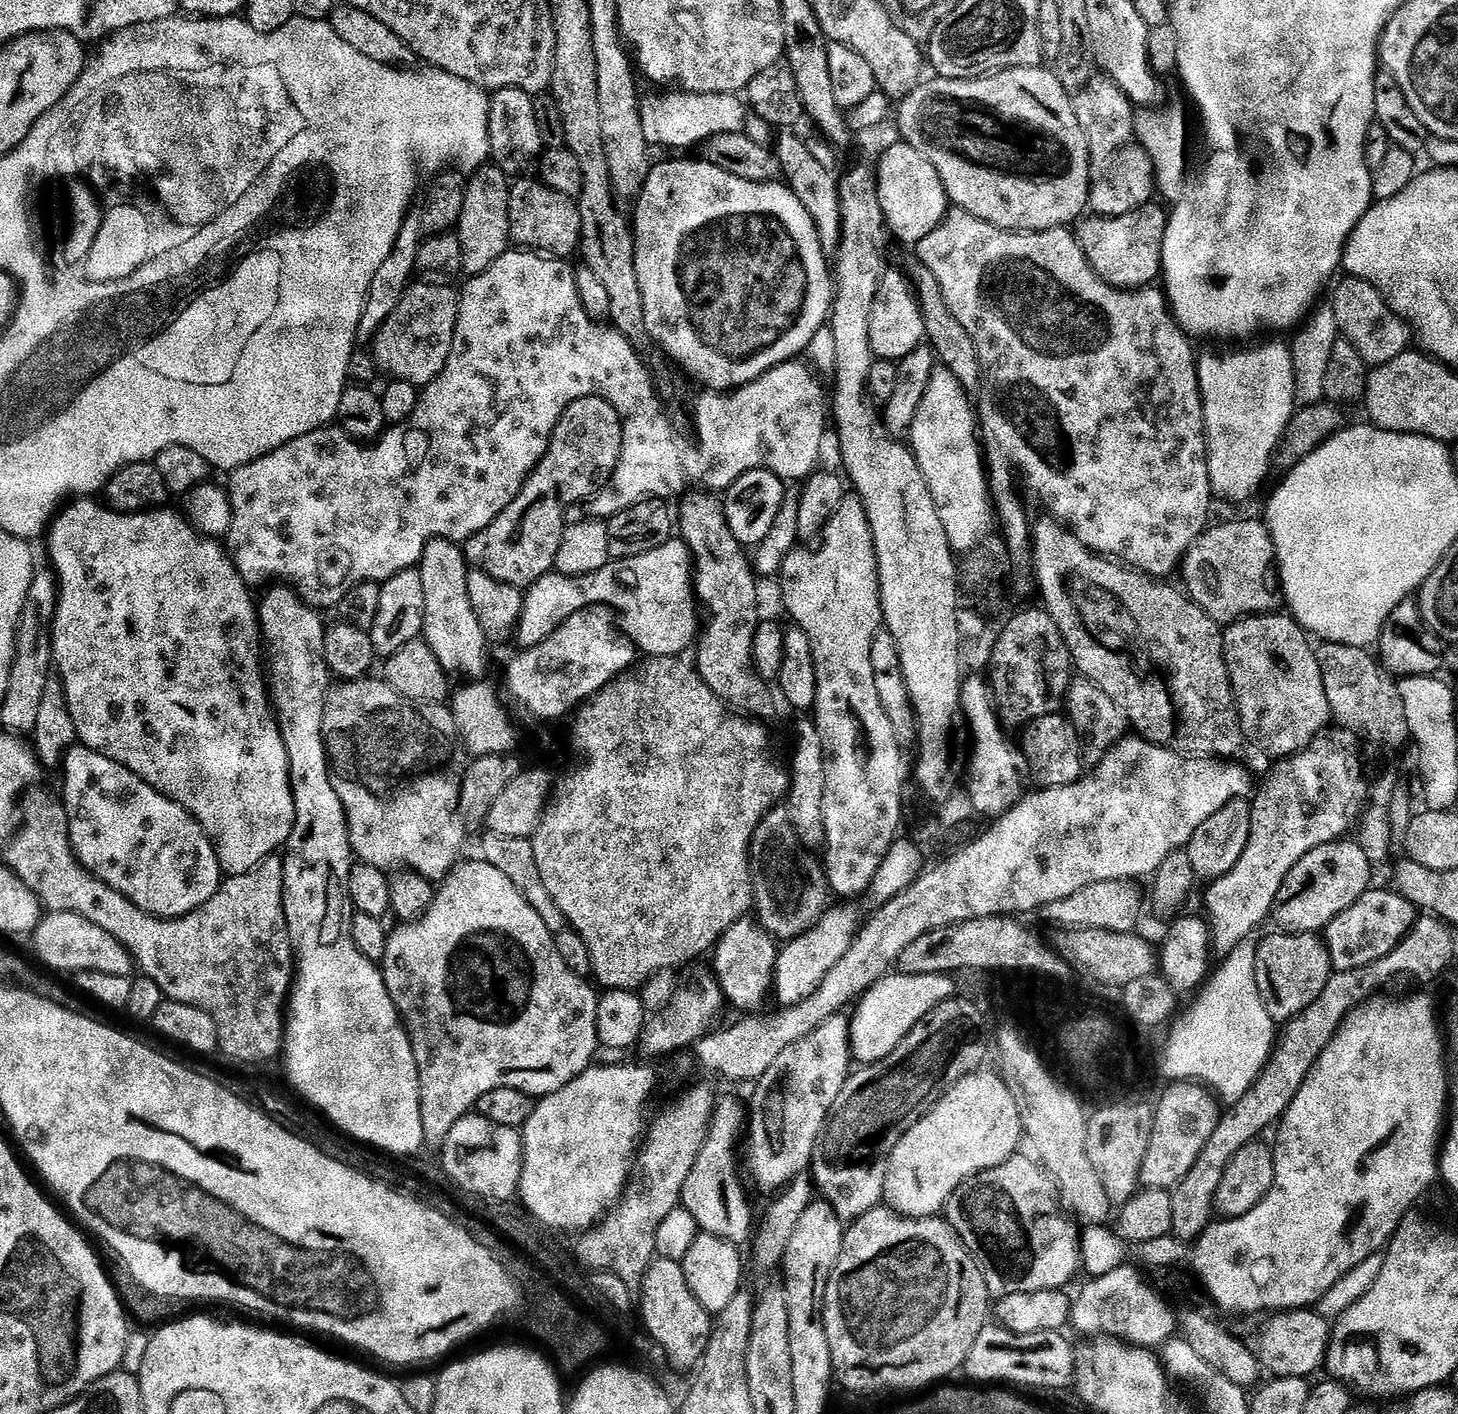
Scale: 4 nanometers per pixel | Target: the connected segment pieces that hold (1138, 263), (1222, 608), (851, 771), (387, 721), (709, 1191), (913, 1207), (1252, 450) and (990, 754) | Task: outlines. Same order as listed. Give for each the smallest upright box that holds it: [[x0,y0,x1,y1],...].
[[1078,202,1169,290],[1182,519,1278,626],[778,494,910,896],[322,678,470,882],[680,1095,754,1246],[882,1071,1022,1220],[1196,343,1298,504],[960,674,1026,818]]

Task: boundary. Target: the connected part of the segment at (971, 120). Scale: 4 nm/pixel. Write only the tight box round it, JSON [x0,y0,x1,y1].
[899,66,1090,232]

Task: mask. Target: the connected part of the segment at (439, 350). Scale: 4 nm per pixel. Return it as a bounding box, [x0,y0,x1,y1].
[370,279,460,386]

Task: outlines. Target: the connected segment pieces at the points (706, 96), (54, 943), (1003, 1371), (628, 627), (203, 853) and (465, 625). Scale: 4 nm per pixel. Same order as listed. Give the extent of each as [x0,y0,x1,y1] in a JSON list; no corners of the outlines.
[[640,92,748,148],[34,912,134,977],[963,1322,1076,1388],[514,538,702,657],[62,746,222,918],[418,540,488,678]]

